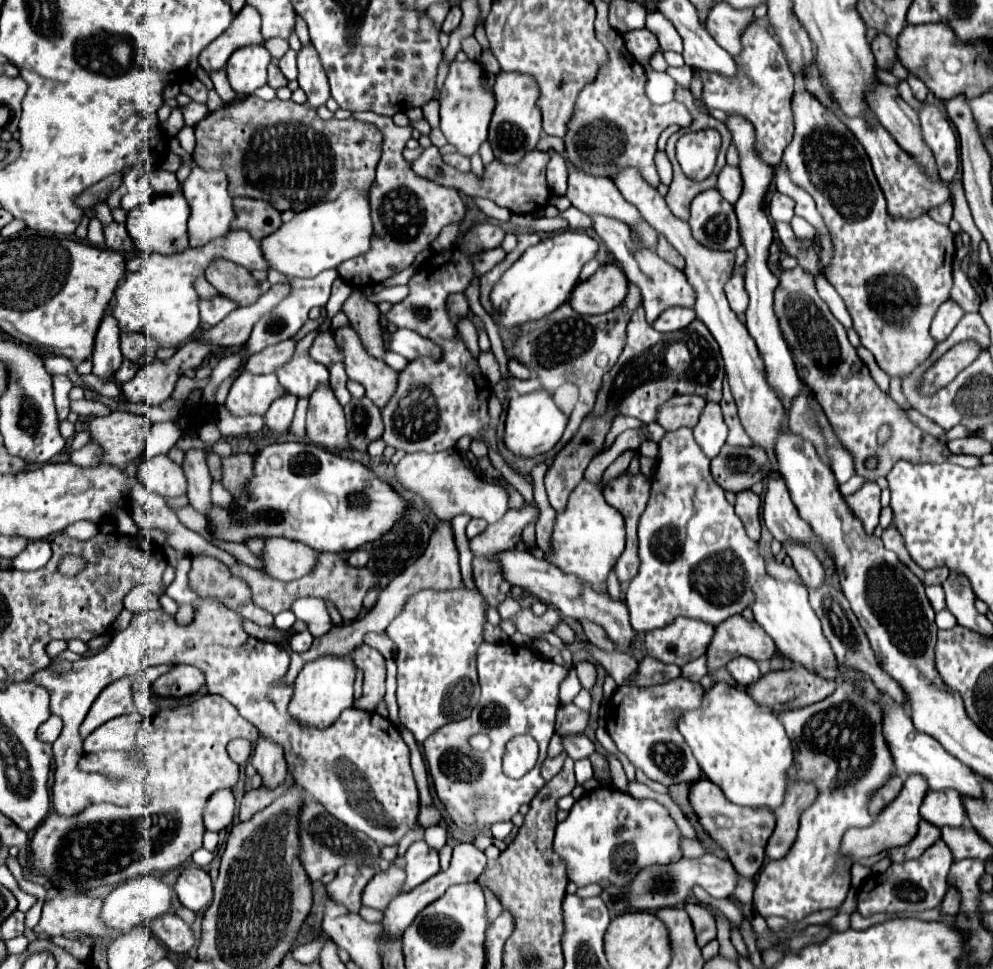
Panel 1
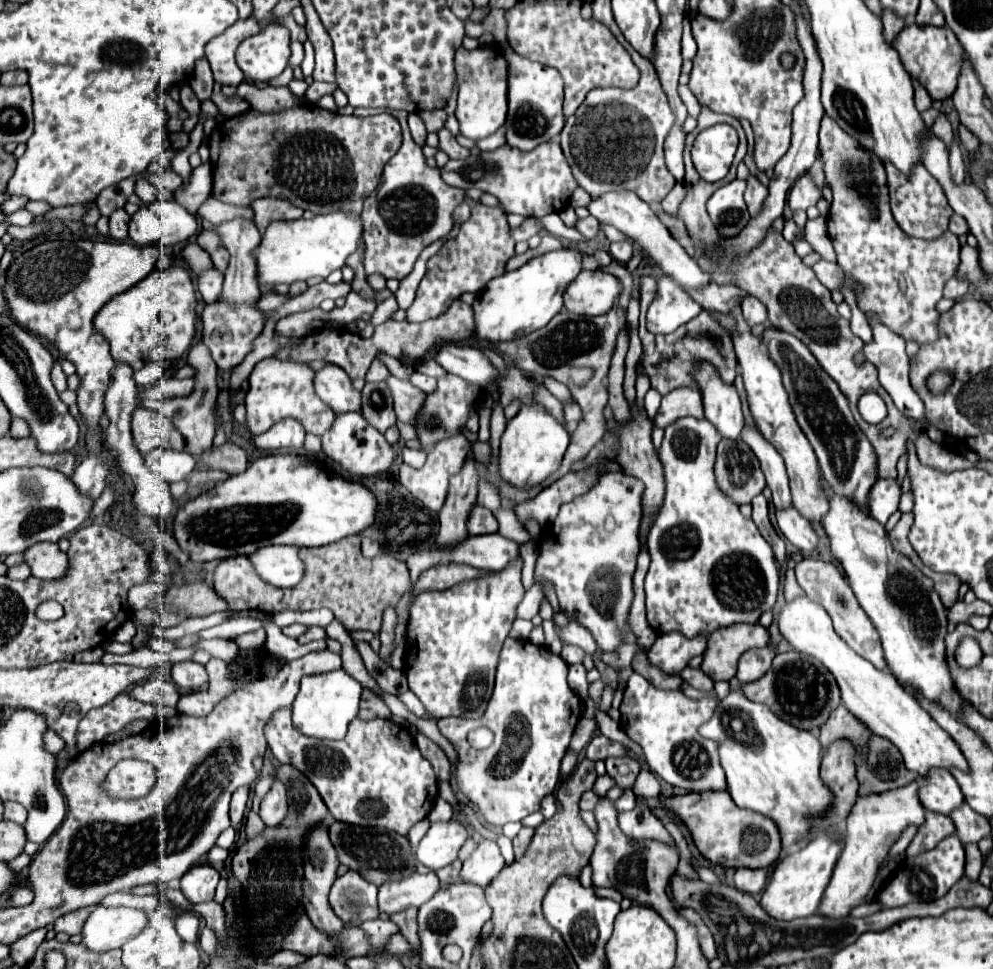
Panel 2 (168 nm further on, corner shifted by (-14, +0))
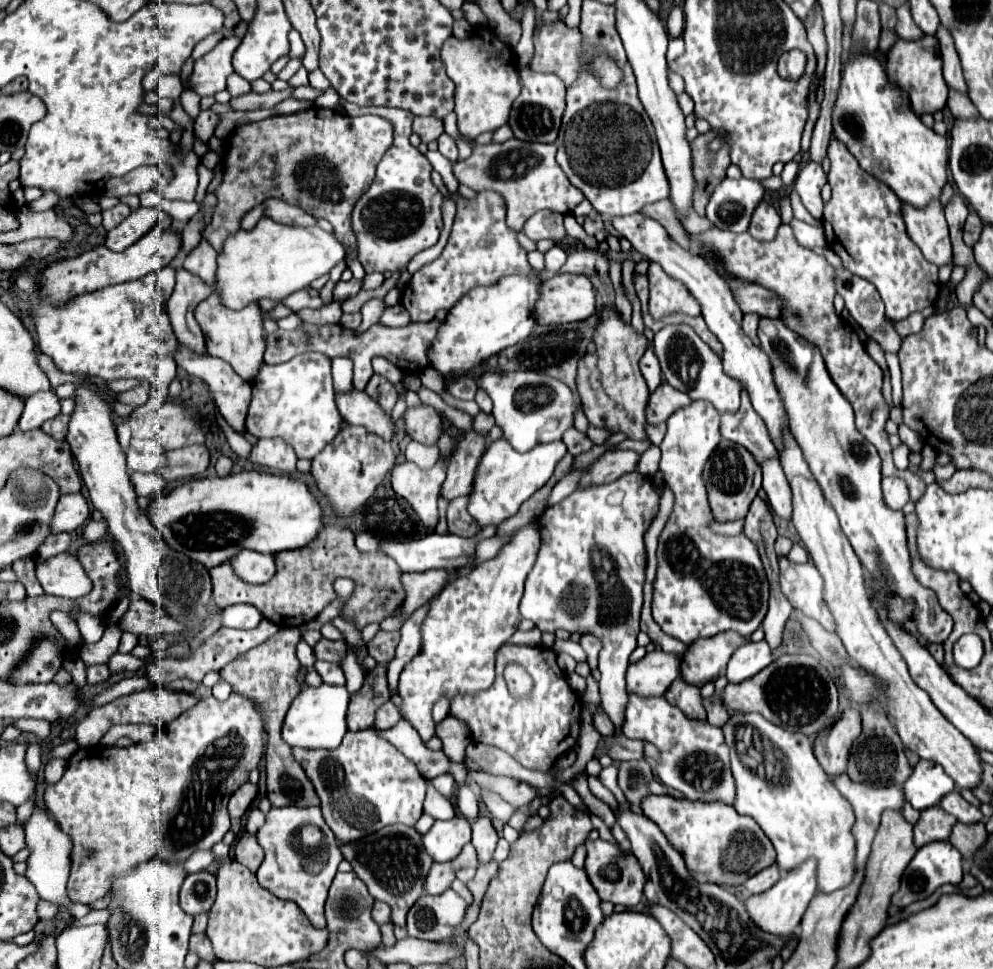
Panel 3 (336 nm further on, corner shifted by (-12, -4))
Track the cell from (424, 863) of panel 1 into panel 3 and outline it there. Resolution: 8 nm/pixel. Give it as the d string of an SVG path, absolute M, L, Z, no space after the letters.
M460 814L450 820L436 820L424 834L424 848L432 854L434 862L456 858L466 842L470 842L470 822Z

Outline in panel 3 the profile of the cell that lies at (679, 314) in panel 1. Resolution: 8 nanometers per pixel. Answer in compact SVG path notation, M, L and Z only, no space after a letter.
M650 262L648 280L650 280L650 312L656 320L660 320L670 312L686 312L690 316L700 314L700 304L690 294L690 290L676 278L668 276L658 262Z

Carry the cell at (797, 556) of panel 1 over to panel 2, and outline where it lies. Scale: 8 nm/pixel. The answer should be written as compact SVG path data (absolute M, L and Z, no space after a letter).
M796 508L776 512L776 520L786 540L790 540L802 554L812 554L818 550L818 534Z

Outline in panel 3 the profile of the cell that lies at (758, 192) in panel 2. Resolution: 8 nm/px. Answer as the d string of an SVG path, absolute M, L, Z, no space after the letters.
M760 202L760 206L754 210L754 216L752 216L748 232L756 240L770 242L770 240L776 238L776 232L780 228L780 224L782 224L782 220L780 220L778 210L768 202Z

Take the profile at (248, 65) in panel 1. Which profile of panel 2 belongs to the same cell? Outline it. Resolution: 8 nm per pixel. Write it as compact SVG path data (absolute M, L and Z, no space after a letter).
M266 26L256 36L246 38L236 50L236 62L244 72L244 76L252 82L260 80L268 84L272 78L280 76L282 70L288 66L288 58L290 58L290 32L284 26Z

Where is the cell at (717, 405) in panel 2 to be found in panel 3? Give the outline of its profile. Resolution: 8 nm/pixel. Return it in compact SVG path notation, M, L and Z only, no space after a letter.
M688 324L664 326L654 334L654 354L660 360L664 380L676 390L686 392L692 400L708 400L716 406L716 410L728 412L740 406L740 382L724 374L722 358L714 354L714 350L700 340L700 336Z

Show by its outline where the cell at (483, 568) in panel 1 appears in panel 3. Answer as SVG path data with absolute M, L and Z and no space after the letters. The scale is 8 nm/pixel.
M426 570L426 572L402 572L402 584L406 590L404 600L404 620L410 618L410 614L420 608L426 600L436 596L448 580L446 570Z

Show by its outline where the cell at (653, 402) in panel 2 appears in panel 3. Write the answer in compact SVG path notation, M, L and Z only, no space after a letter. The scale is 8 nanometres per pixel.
M652 346L640 358L640 370L642 370L642 376L646 378L646 384L648 384L650 392L654 392L660 386L660 382L662 382L662 374L660 374L658 358L652 354Z

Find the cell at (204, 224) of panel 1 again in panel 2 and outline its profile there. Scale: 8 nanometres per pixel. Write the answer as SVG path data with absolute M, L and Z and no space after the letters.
M234 218L222 224L204 224L204 230L212 230L220 236L220 244L230 252L230 264L224 272L226 278L222 302L208 304L202 312L202 342L208 346L212 360L218 368L232 370L252 350L254 338L262 332L262 312L254 306L260 298L258 266L254 260L254 250L260 244L260 234L256 224L246 218Z

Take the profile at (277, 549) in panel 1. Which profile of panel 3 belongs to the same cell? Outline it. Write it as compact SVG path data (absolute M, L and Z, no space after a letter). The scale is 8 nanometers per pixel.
M240 550L240 554L228 560L234 574L250 584L264 584L276 574L272 554L260 554L254 550Z

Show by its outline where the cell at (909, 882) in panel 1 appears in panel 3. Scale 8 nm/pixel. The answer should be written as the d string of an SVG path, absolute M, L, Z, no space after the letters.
M946 840L944 842L930 842L916 852L912 862L904 870L902 886L892 896L892 904L904 908L916 900L928 898L936 888L940 888L944 884L960 884L960 882L962 882L962 854Z

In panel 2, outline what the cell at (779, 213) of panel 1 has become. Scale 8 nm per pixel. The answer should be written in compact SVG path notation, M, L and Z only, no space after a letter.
M802 176L798 178L798 182L794 182L790 194L788 194L788 206L792 212L796 210L806 210L810 206L816 206L818 198L820 198L820 190L814 186L812 178L810 176Z

